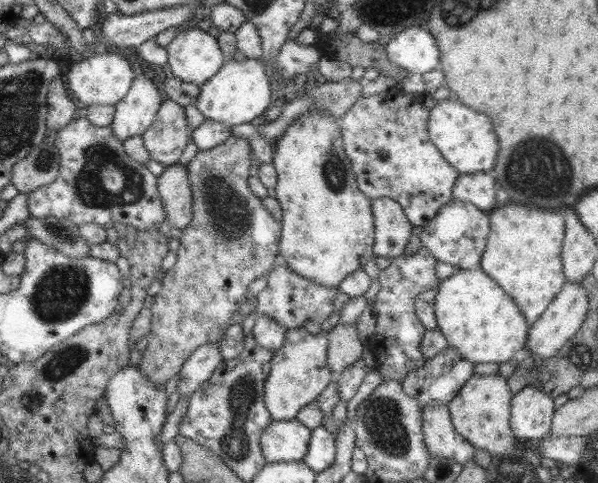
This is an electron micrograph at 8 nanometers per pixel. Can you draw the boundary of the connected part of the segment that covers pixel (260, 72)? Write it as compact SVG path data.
M247 58L244 61L226 60L220 70L210 80L200 85L196 108L207 120L218 121L234 126L252 122L254 118L265 114L272 102L272 88L270 78L266 74L266 67L260 59Z

